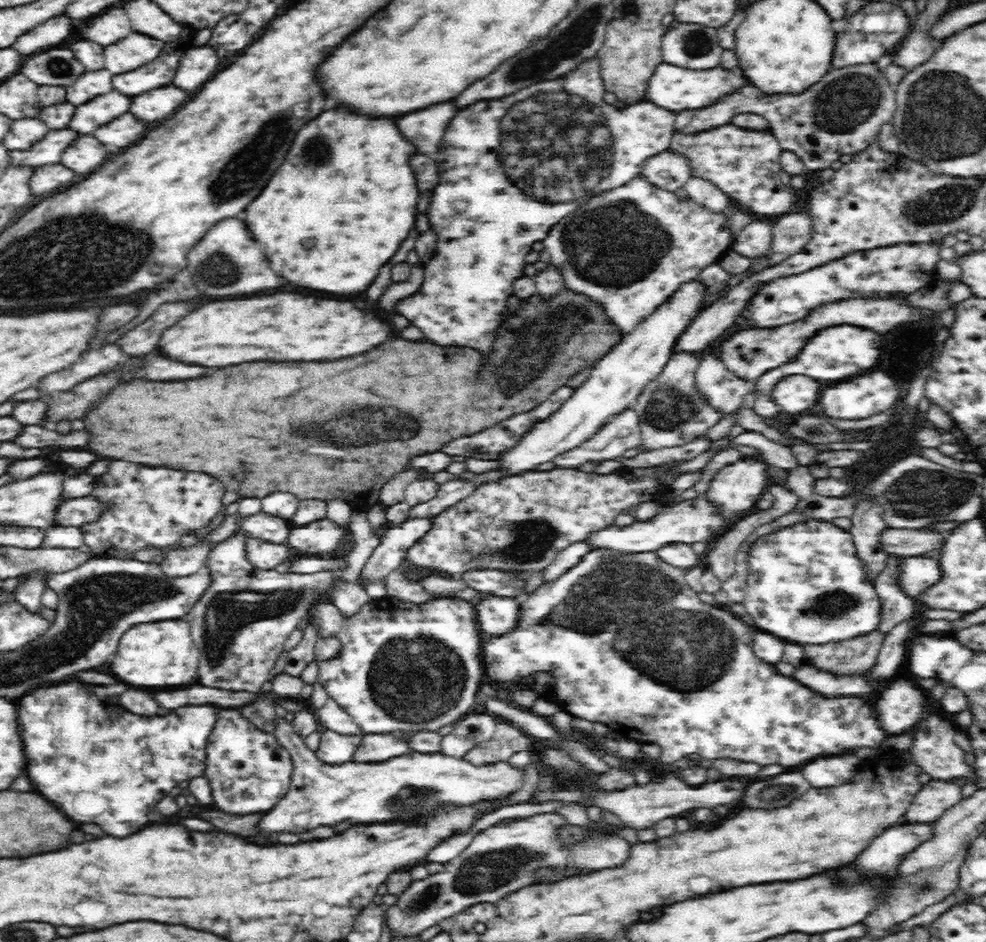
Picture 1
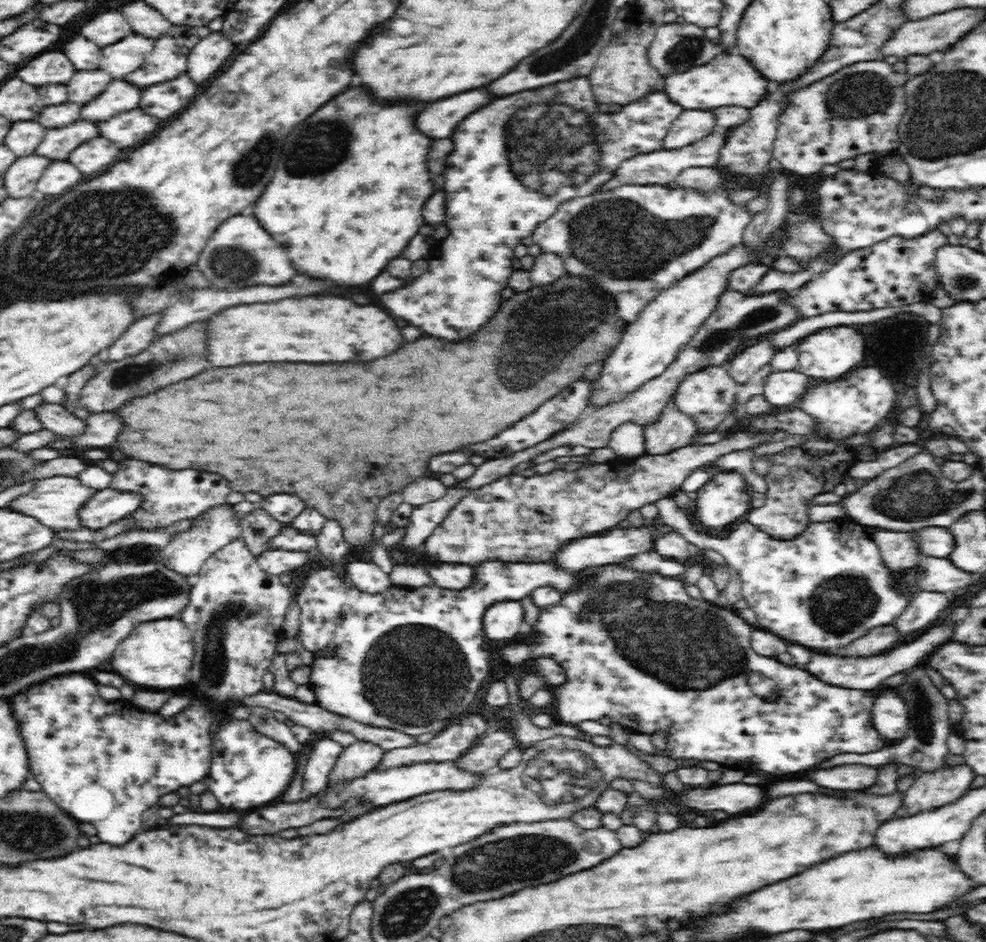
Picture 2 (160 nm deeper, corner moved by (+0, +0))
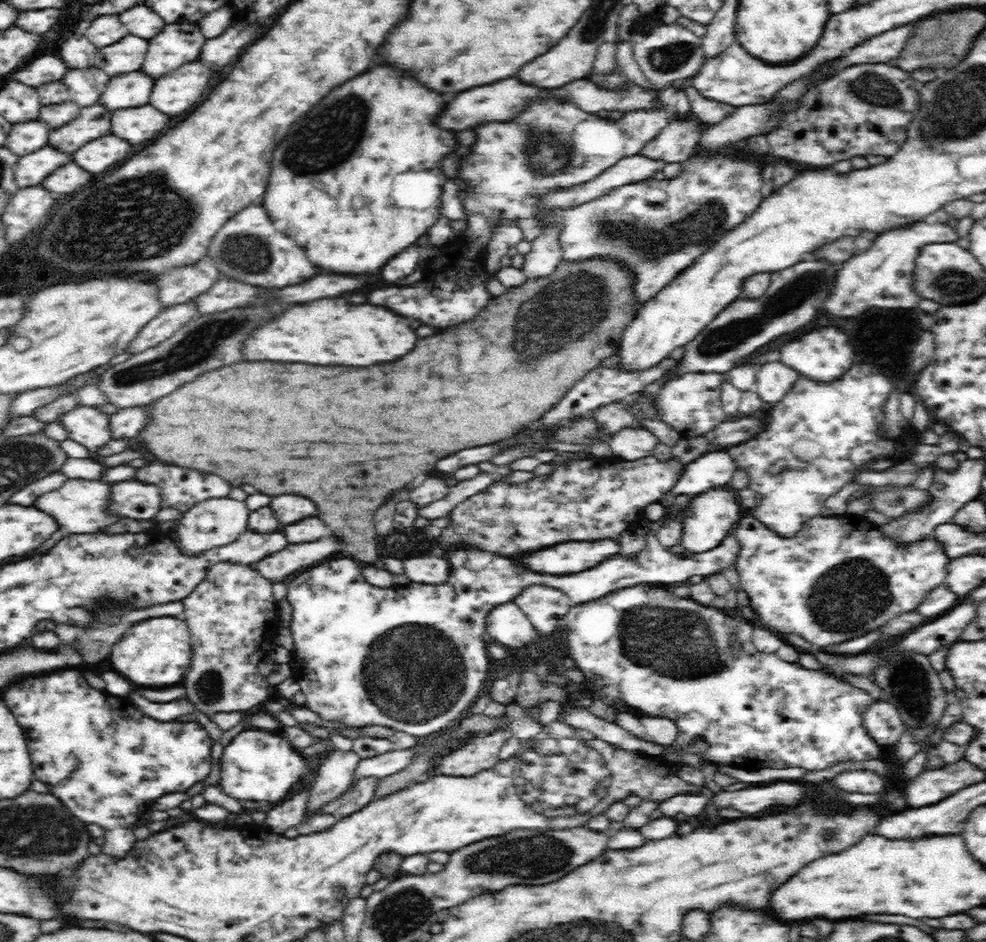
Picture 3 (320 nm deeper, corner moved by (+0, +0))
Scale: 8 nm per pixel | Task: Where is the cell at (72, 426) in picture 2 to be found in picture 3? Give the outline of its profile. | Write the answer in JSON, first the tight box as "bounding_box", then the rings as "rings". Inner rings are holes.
{"bounding_box":[56,405,110,452],"rings":[[[79,405],[60,415],[56,421],[67,432],[67,439],[98,452],[110,442],[108,414],[96,407]]]}

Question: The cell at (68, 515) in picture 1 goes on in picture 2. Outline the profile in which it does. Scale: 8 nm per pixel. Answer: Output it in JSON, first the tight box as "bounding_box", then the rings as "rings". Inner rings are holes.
{"bounding_box":[78,486,141,530],"rings":[[[109,486],[96,491],[78,510],[81,526],[98,530],[123,518],[140,504],[141,498],[133,494],[122,494]]]}

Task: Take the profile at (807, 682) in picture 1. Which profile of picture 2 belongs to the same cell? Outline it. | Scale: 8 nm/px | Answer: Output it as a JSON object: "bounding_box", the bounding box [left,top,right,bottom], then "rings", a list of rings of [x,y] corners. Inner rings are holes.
{"bounding_box":[806,622,954,690],"rings":[[[946,622],[940,624],[938,628],[932,628],[930,632],[926,632],[924,636],[920,636],[916,642],[904,644],[904,646],[894,647],[896,650],[890,650],[888,654],[870,658],[870,660],[856,660],[856,658],[830,658],[830,656],[814,656],[808,664],[806,664],[806,672],[810,672],[814,678],[818,678],[820,682],[828,684],[828,686],[836,686],[836,688],[852,688],[852,690],[876,690],[880,688],[890,676],[912,668],[914,664],[918,664],[918,658],[928,656],[928,652],[932,652],[938,644],[948,642],[950,636],[954,636],[954,623]]]}

